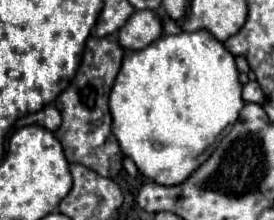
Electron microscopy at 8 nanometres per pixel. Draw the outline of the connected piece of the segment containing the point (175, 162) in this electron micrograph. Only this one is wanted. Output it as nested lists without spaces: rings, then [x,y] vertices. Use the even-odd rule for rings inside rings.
[[[182,32],[178,36],[160,36],[148,48],[132,52],[122,60],[122,68],[110,92],[112,134],[116,136],[124,156],[132,158],[138,170],[152,182],[176,186],[200,166],[200,156],[222,134],[226,126],[238,120],[242,100],[242,84],[234,56],[210,32]]]

